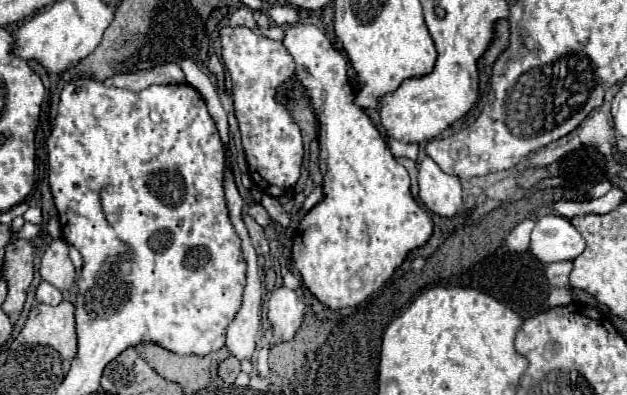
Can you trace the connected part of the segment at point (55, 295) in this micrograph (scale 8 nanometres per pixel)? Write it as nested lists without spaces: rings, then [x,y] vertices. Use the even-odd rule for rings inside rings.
[[[42,281],[36,289],[36,301],[46,303],[46,305],[58,305],[62,301],[62,291],[56,289],[52,283]]]

